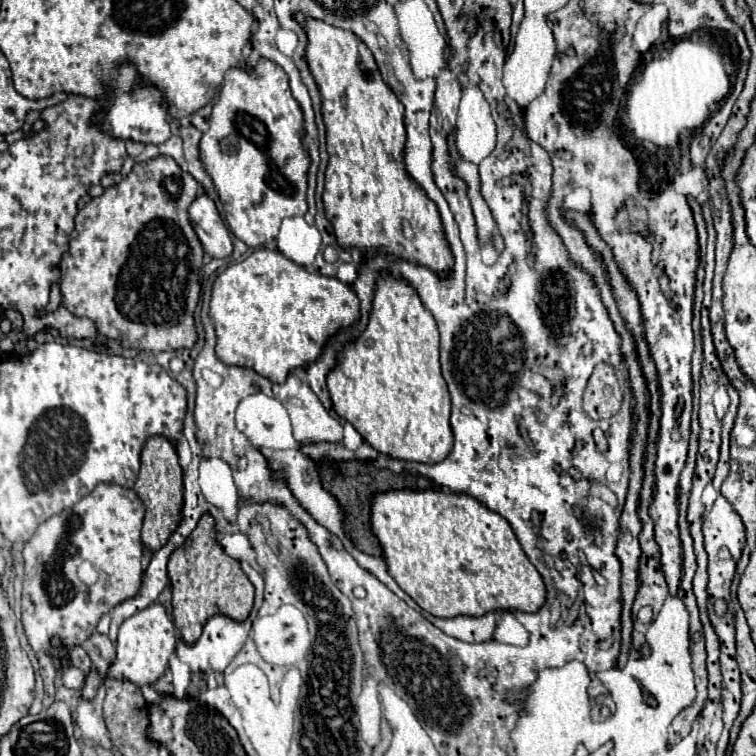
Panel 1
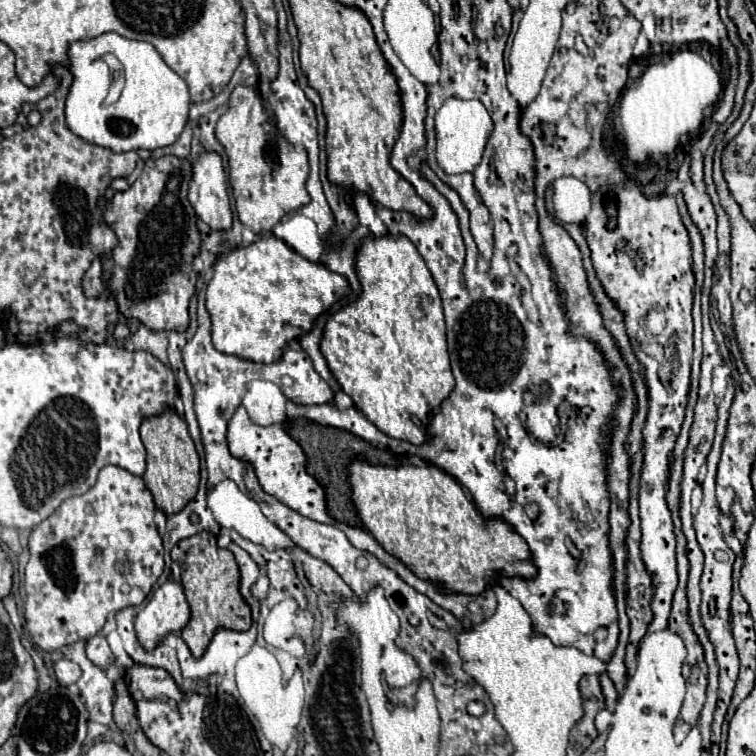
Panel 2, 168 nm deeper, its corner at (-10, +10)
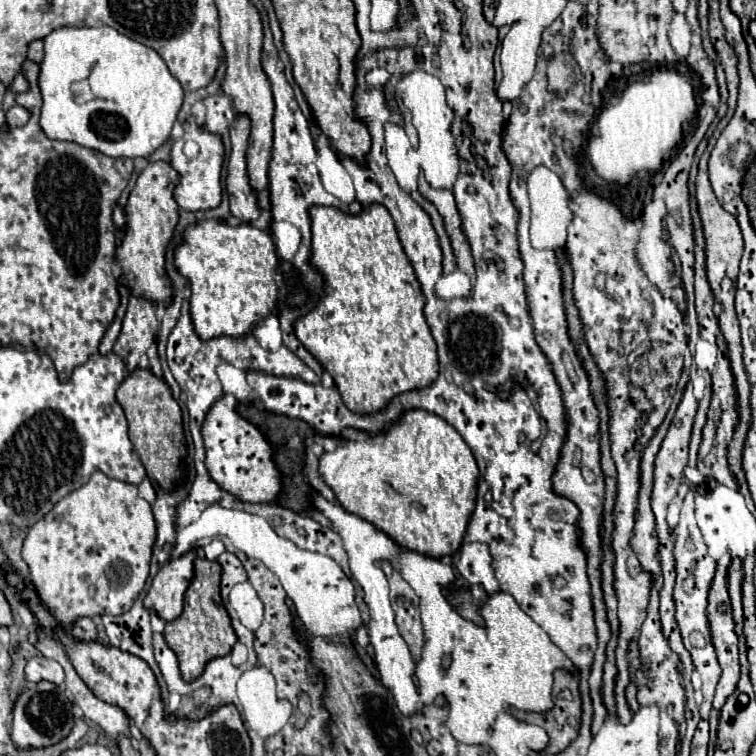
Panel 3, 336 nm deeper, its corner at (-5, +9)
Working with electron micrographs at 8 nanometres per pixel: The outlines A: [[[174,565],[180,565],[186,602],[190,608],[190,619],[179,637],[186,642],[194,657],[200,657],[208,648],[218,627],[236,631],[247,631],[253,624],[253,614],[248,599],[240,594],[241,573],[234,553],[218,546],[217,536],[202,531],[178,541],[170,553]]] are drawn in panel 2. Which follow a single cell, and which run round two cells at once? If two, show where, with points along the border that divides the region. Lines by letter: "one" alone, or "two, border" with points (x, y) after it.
A: one

